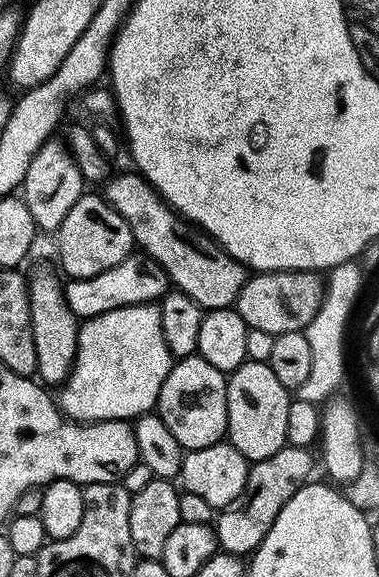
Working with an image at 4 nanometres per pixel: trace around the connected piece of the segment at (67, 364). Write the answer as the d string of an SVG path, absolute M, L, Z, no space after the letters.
M40 271L36 276L28 279L30 325L34 337L36 375L39 382L44 385L49 385L48 383L62 385L66 382L76 360L78 333L80 332L80 323L64 296L64 283L61 276L56 275L51 275L48 271Z

